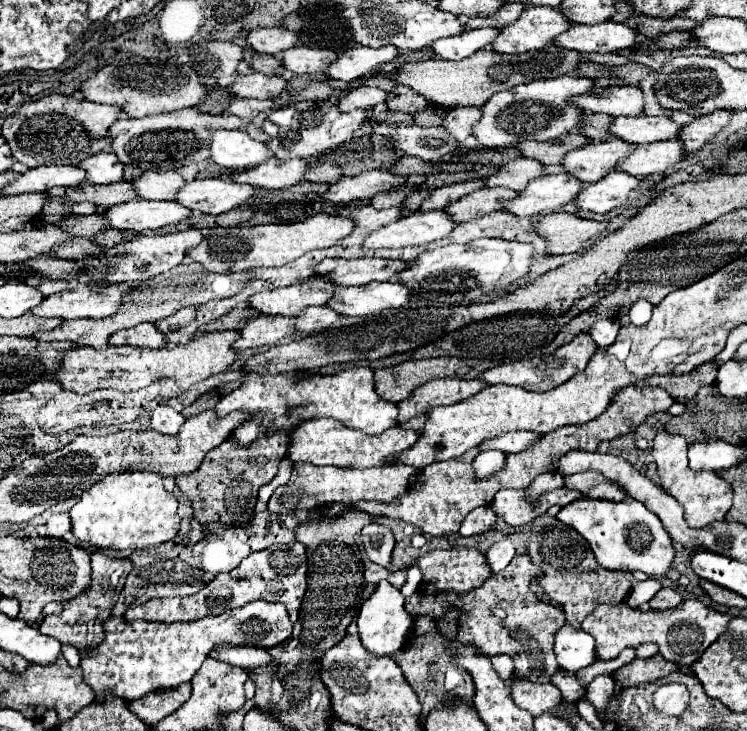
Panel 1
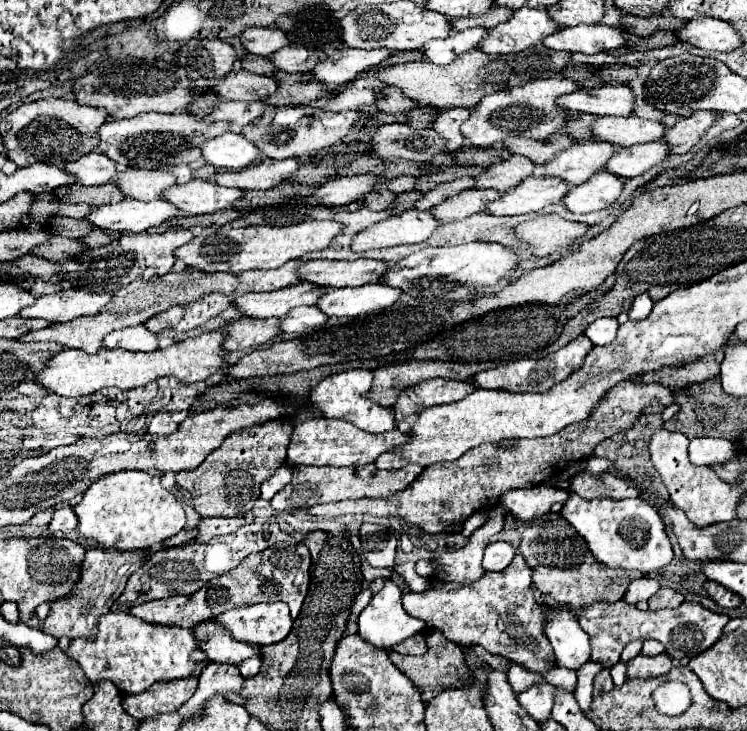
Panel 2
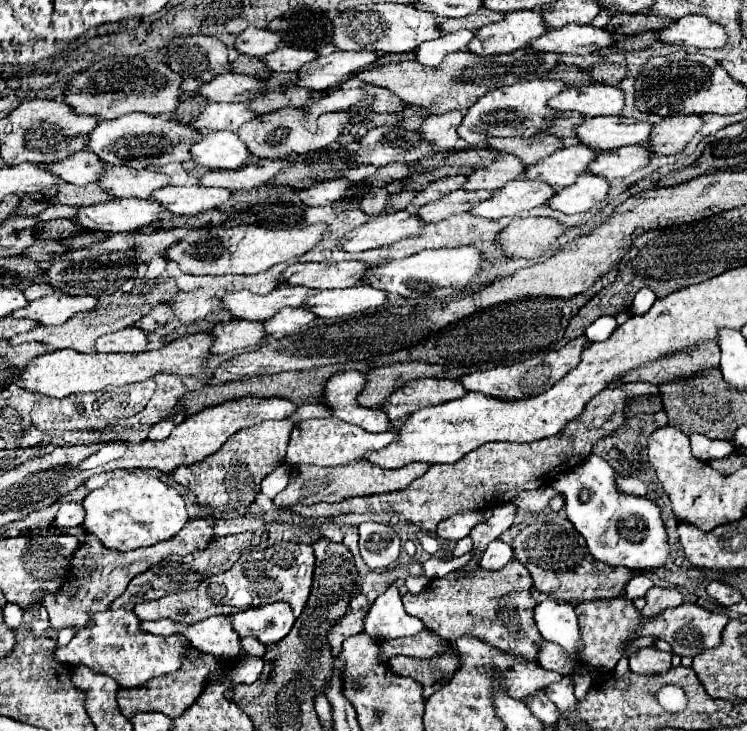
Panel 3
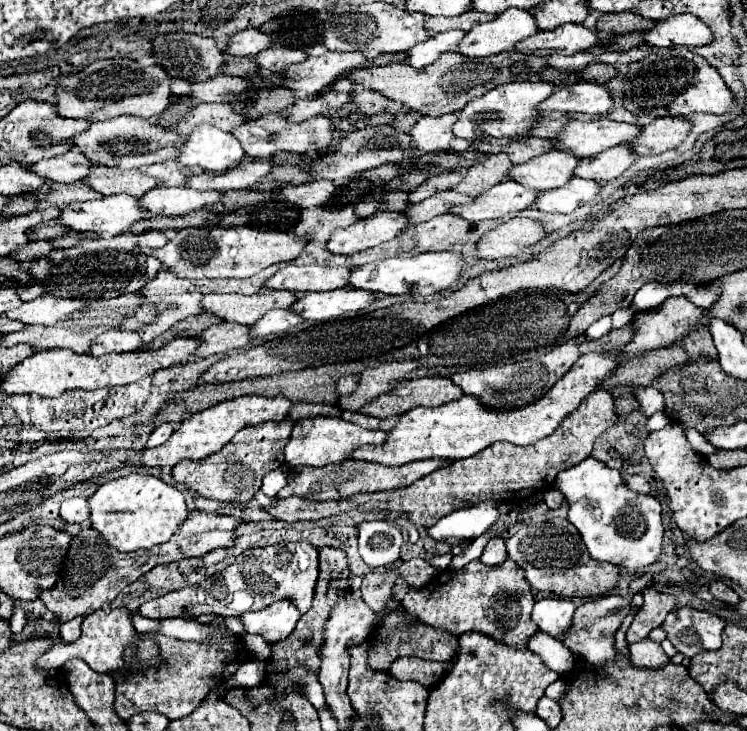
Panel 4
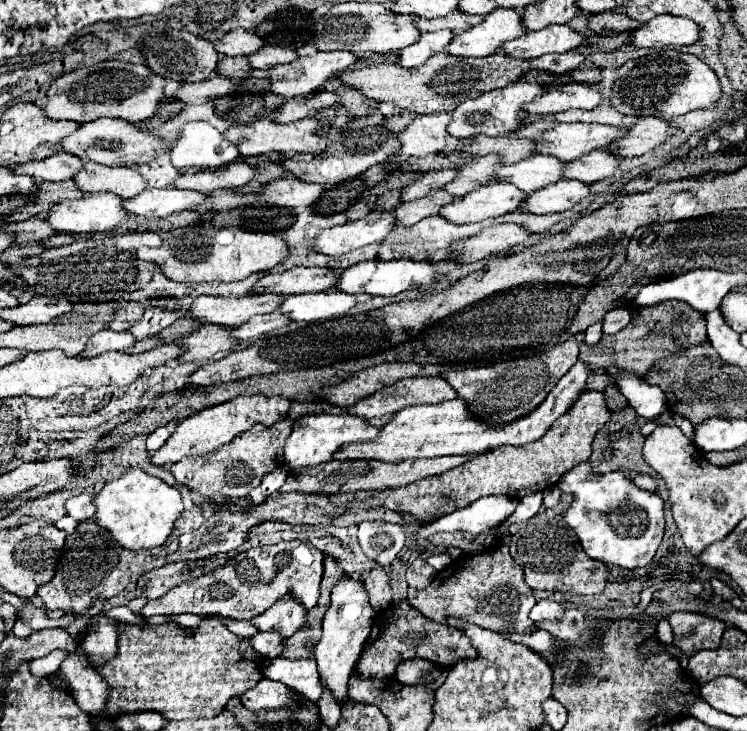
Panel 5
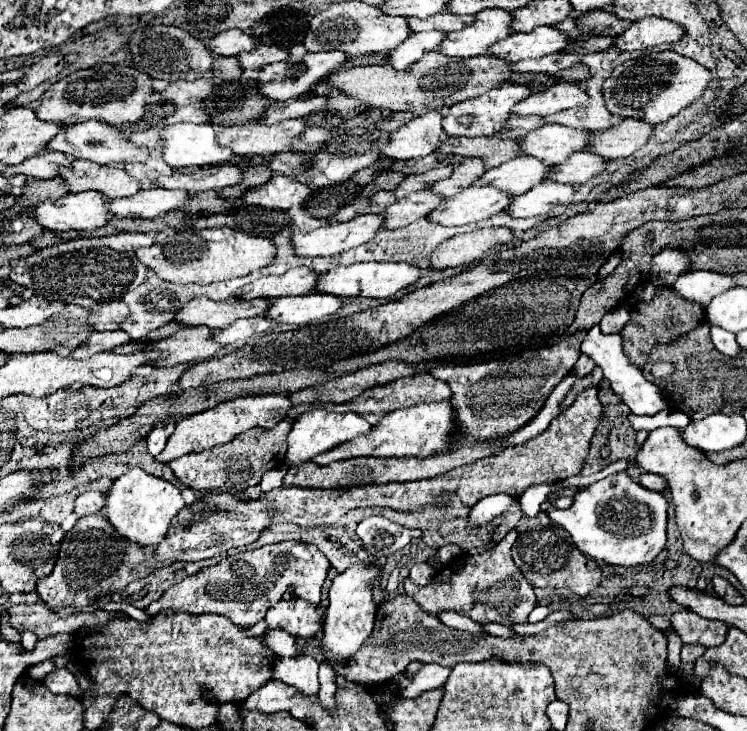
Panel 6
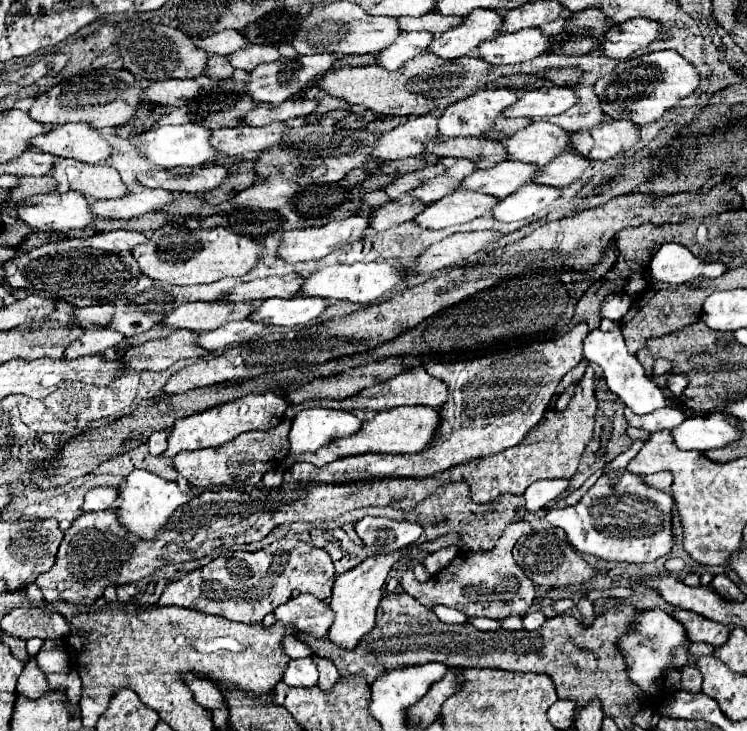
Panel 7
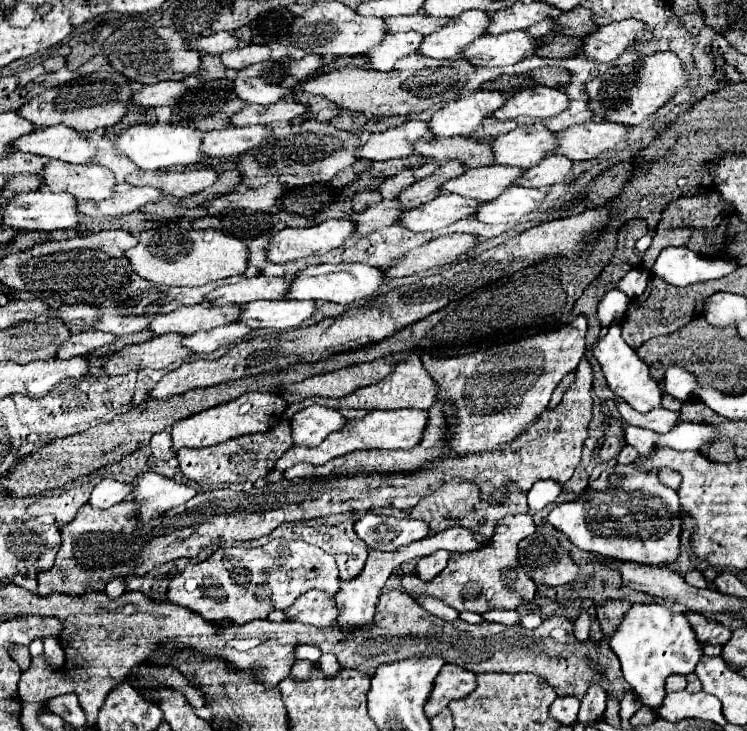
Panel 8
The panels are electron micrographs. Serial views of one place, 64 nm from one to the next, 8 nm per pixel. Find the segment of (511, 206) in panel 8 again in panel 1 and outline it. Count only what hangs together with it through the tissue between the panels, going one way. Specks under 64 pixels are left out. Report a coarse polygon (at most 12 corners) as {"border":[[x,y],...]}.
{"border":[[614,170],[576,198],[582,210],[608,214],[626,204],[640,178]]}

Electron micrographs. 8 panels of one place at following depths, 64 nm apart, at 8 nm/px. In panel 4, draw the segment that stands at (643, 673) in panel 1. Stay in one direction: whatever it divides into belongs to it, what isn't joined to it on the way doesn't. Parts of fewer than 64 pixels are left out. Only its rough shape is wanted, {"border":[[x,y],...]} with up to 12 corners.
{"border":[[630,644],[636,668],[662,668],[670,662],[660,644]]}

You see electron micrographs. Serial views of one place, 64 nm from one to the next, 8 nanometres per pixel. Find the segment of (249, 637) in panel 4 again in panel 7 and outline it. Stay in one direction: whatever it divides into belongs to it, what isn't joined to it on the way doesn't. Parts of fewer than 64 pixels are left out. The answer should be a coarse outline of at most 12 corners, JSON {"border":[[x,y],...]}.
{"border":[[284,636],[282,646],[290,658],[314,656],[298,638]]}

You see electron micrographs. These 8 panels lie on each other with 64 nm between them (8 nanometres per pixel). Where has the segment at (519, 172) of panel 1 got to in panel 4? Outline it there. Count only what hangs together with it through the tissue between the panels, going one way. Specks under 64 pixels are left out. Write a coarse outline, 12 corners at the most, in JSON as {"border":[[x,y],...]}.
{"border":[[494,154],[470,166],[454,190],[470,196],[504,182],[514,164]]}

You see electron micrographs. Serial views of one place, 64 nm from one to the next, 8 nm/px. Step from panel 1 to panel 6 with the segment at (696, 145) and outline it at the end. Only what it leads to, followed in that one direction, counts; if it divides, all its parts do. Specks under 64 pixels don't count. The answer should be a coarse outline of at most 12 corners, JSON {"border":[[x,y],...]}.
{"border":[[628,118],[596,132],[588,150],[628,158],[652,138],[654,124]]}

